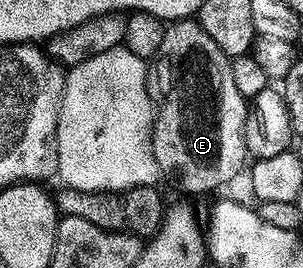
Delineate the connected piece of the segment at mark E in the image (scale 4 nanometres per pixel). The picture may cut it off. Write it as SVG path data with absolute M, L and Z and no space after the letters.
M188 18L168 23L165 38L161 38L161 50L153 61L153 100L157 107L155 127L151 129L153 154L159 163L160 173L172 176L187 192L211 192L227 184L248 163L245 146L245 126L249 102L233 83L231 61L205 34L198 19Z

